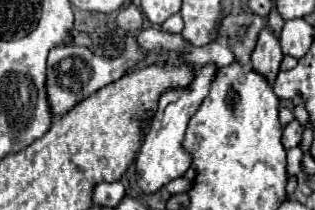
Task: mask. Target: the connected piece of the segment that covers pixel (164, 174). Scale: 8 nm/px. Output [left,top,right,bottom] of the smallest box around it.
[136,65,216,193]

